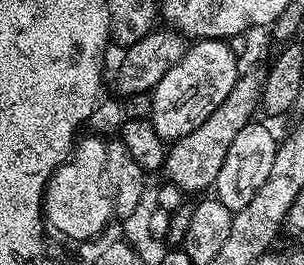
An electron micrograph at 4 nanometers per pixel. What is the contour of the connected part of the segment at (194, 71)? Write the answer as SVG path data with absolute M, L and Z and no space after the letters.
M198 40L185 50L183 59L159 79L159 83L151 92L151 115L149 122L155 131L167 143L179 140L183 135L191 135L195 127L231 95L231 87L235 87L239 70L237 70L238 54L229 46L228 40L207 41Z

